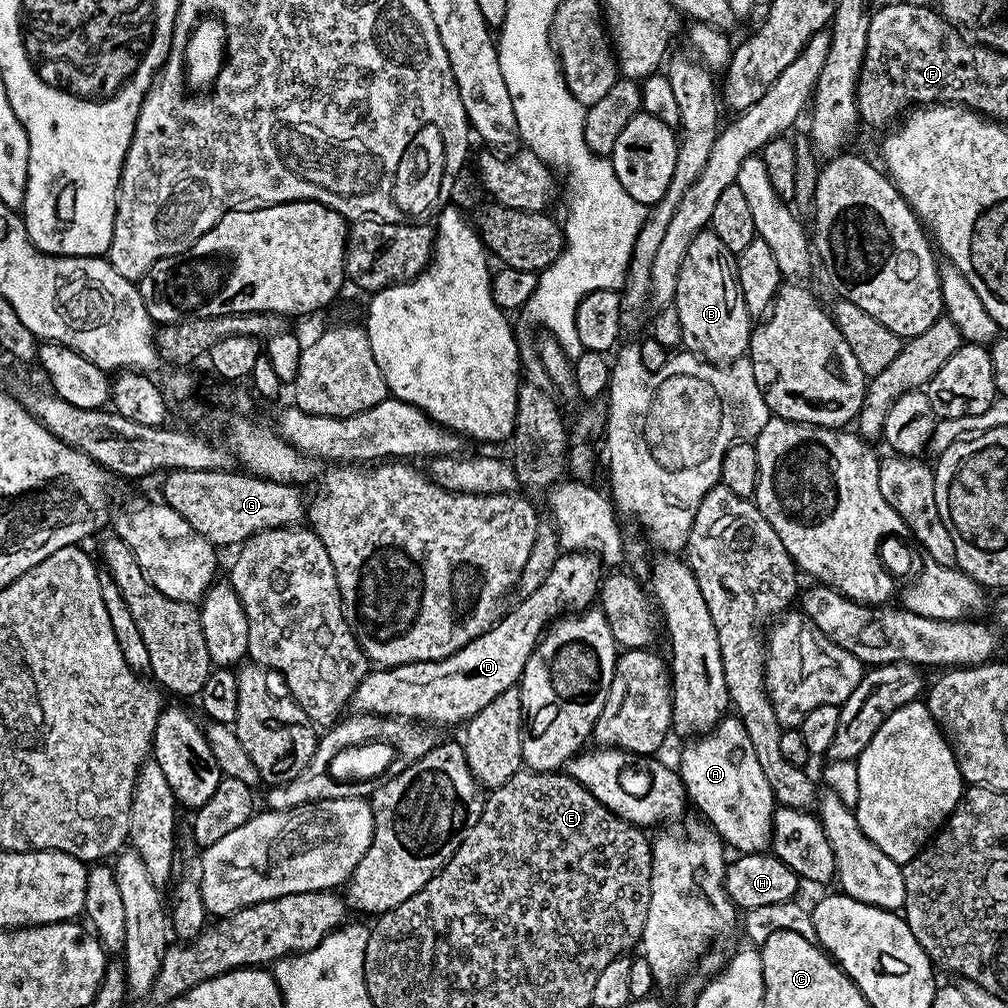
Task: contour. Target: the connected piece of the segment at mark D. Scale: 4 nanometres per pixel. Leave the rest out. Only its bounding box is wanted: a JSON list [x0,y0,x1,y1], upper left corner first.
[351,552,602,726]

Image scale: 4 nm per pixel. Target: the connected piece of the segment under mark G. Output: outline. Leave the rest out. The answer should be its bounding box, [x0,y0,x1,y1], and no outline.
[163,470,306,546]

